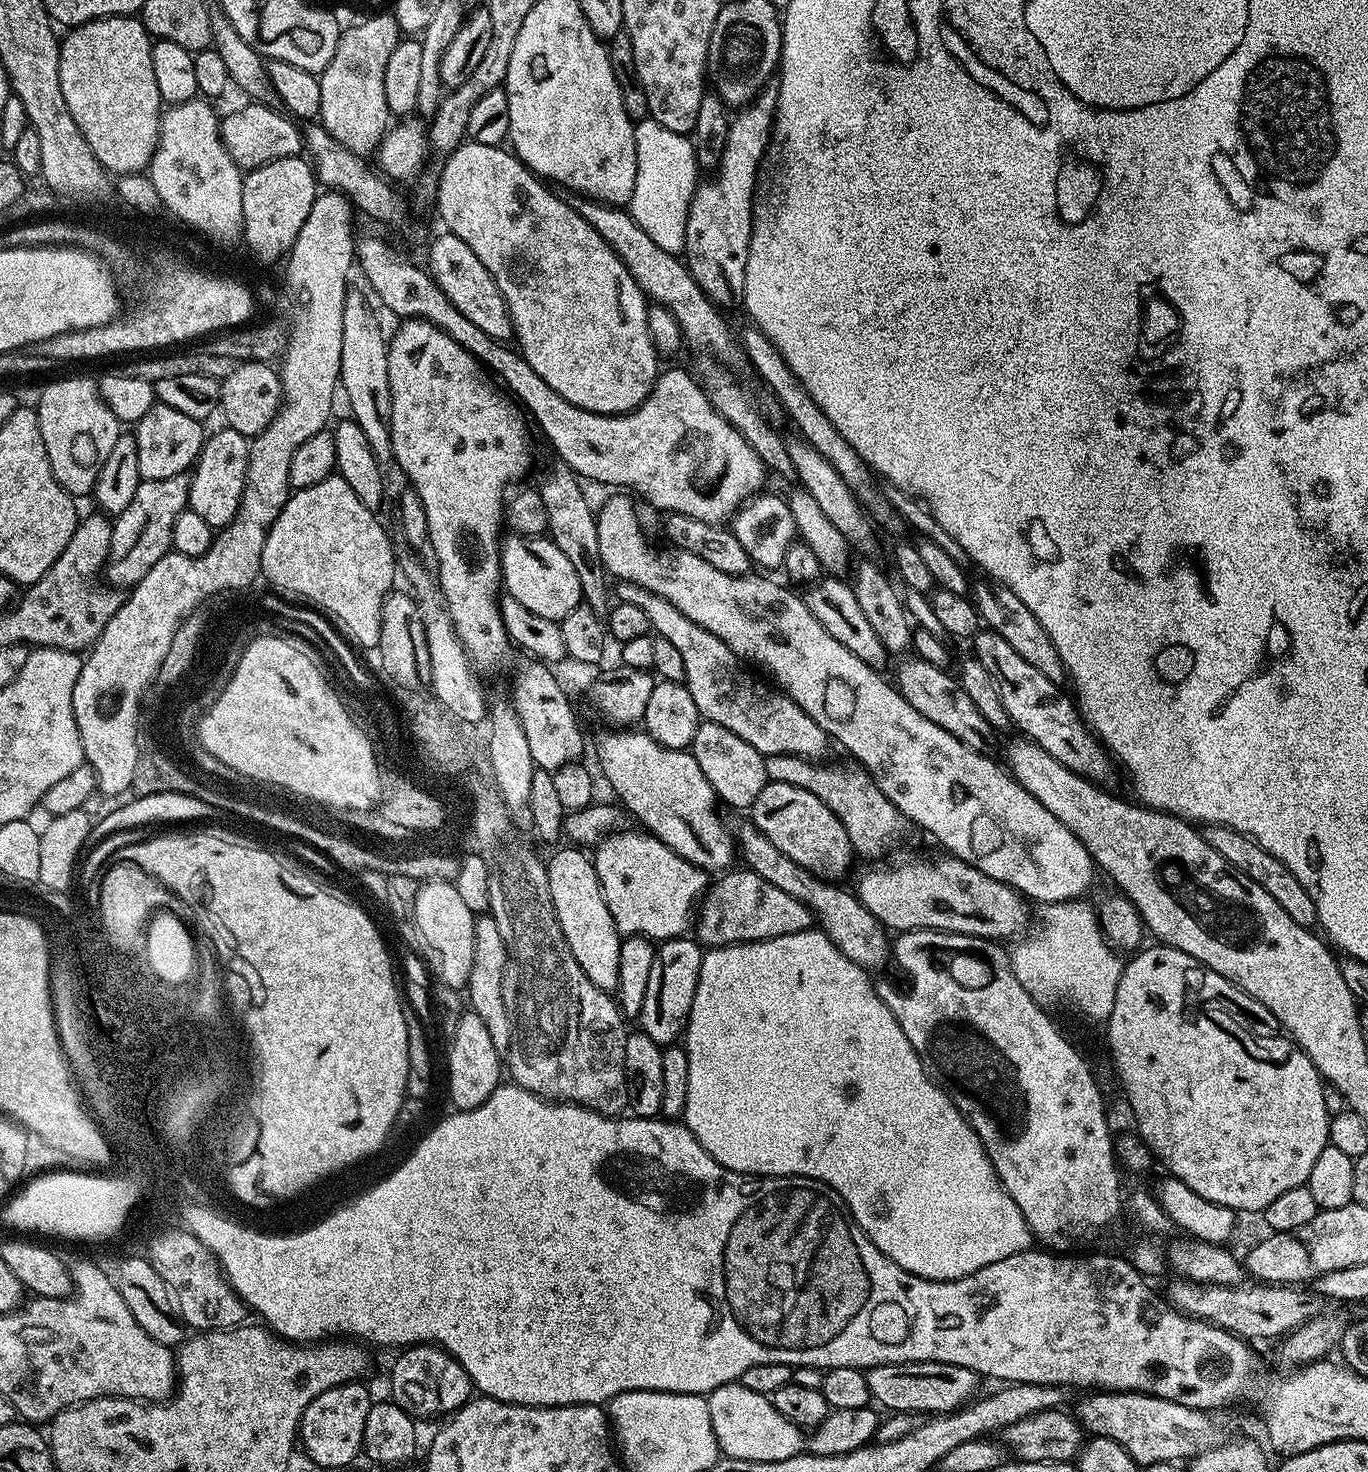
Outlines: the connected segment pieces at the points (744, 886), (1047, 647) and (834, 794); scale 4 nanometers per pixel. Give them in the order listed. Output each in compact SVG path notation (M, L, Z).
M728 870L720 881L705 891L694 916L695 939L701 945L723 948L726 944L749 944L755 940L798 934L813 927L814 914L802 902L790 897L765 878L749 870Z
M999 582L988 584L973 583L970 588L970 596L976 609L980 611L981 621L991 631L1002 634L1004 641L1020 657L1026 658L1026 662L1030 662L1030 666L1034 666L1034 670L1046 674L1046 678L1051 680L1063 681L1066 676L1064 663L1060 661L1053 633L1044 628L1038 618L1034 618L1034 614L1026 607L1026 602L1022 602L1022 598L1018 598L1018 594L1014 594L1014 590L1004 587Z
M769 756L766 759L766 774L769 781L777 780L810 790L810 794L817 795L837 815L859 855L861 852L864 856L876 856L872 858L883 857L887 853L884 851L903 834L906 827L904 816L896 809L894 802L890 802L890 798L878 790L872 775L865 769L824 763L803 760L801 756Z

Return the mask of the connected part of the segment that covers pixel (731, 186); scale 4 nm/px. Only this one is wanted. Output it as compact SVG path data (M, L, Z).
M769 82L764 85L763 90L758 93L752 100L751 104L745 104L739 109L740 112L731 117L728 125L728 137L724 142L724 149L722 150L722 158L718 167L715 169L714 175L716 177L713 180L697 183L696 193L691 196L690 210L688 211L688 221L686 222L686 238L684 239L684 250L682 253L683 259L688 265L690 274L694 278L694 282L698 282L698 286L706 294L706 298L710 298L710 302L715 304L717 308L721 310L729 310L735 306L743 305L744 303L744 291L746 290L746 258L748 257L748 251L750 250L750 238L752 237L752 214L754 211L754 199L752 195L756 192L756 171L760 168L760 159L764 156L764 151L770 148L770 137L774 132L774 121L776 118L776 103L778 102L778 94L780 93L779 87L775 83Z

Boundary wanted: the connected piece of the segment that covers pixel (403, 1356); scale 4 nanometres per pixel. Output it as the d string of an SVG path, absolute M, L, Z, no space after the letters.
M414 1344L399 1353L400 1356L392 1364L392 1396L391 1403L406 1410L409 1416L447 1417L461 1408L473 1395L470 1374L462 1370L460 1363L444 1348L434 1344Z

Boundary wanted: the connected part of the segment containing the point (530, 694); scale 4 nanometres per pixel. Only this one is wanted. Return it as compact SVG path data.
M527 662L520 668L516 681L512 684L510 707L516 713L522 730L526 732L526 743L530 745L530 758L534 758L537 769L554 773L562 766L577 763L584 752L584 736L580 733L580 724L576 721L576 712L555 676L547 664Z

